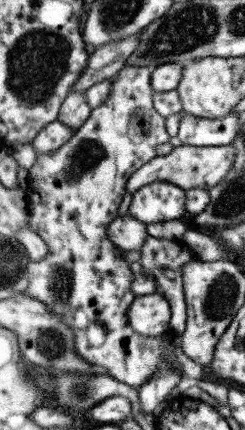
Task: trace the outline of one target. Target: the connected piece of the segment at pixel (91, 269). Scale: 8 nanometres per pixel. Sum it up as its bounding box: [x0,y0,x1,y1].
[21,66,209,388]

